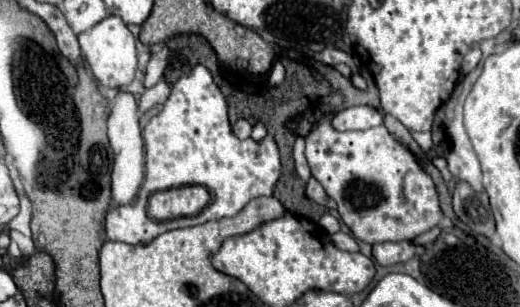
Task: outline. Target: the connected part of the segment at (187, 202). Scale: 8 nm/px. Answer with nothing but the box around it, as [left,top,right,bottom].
[149,186,211,220]

